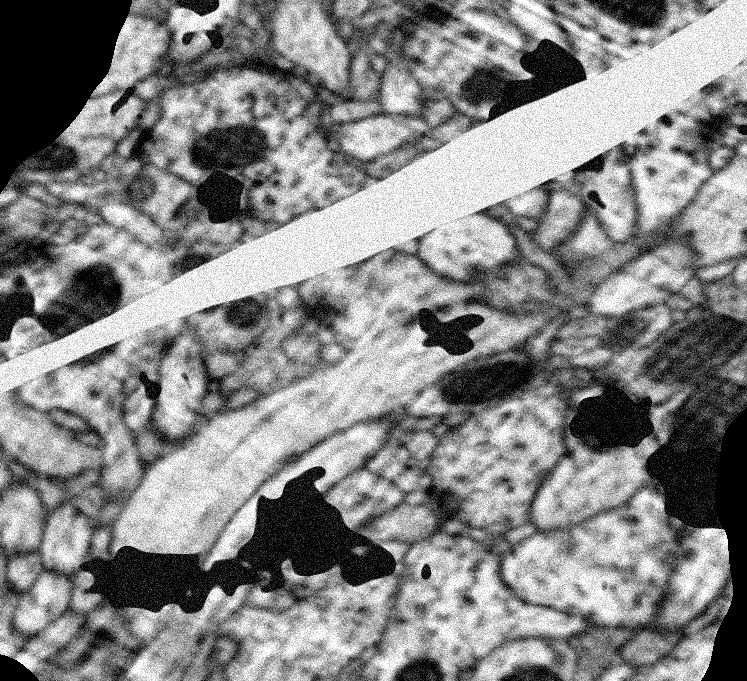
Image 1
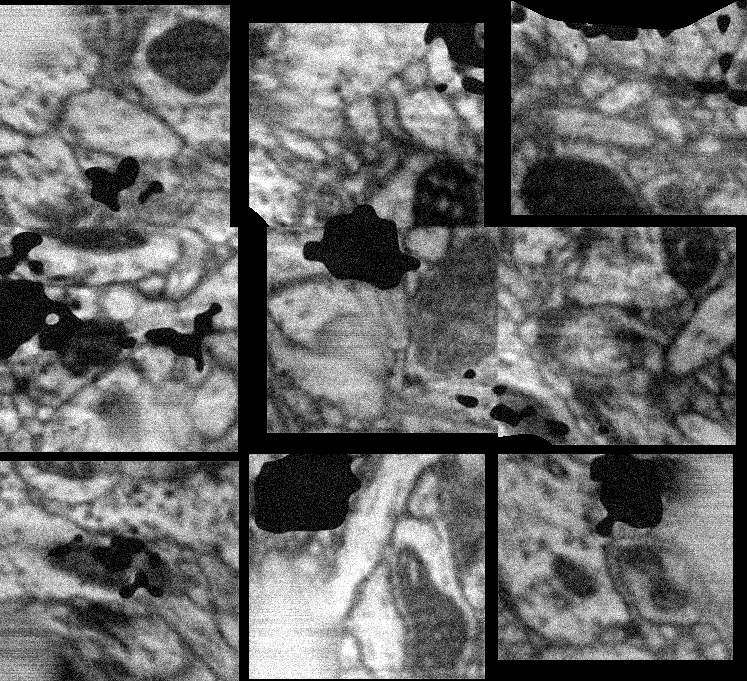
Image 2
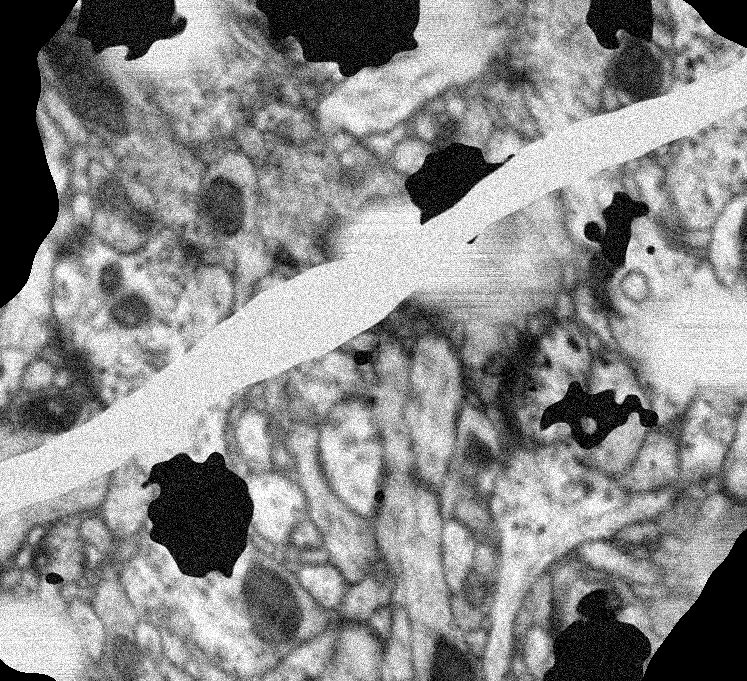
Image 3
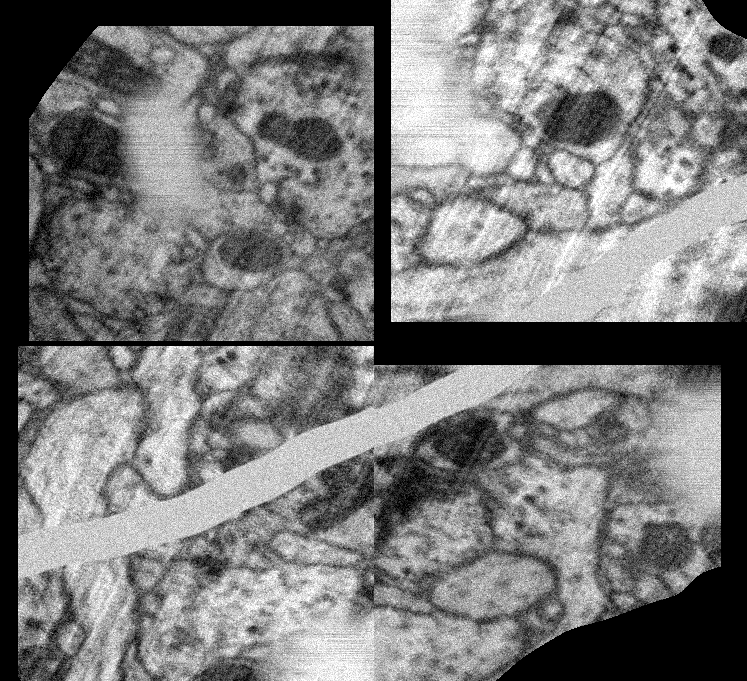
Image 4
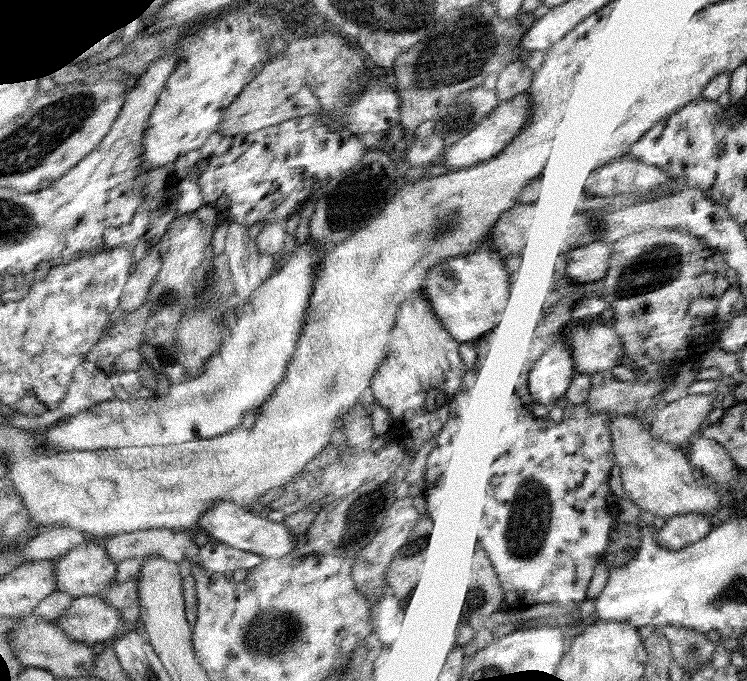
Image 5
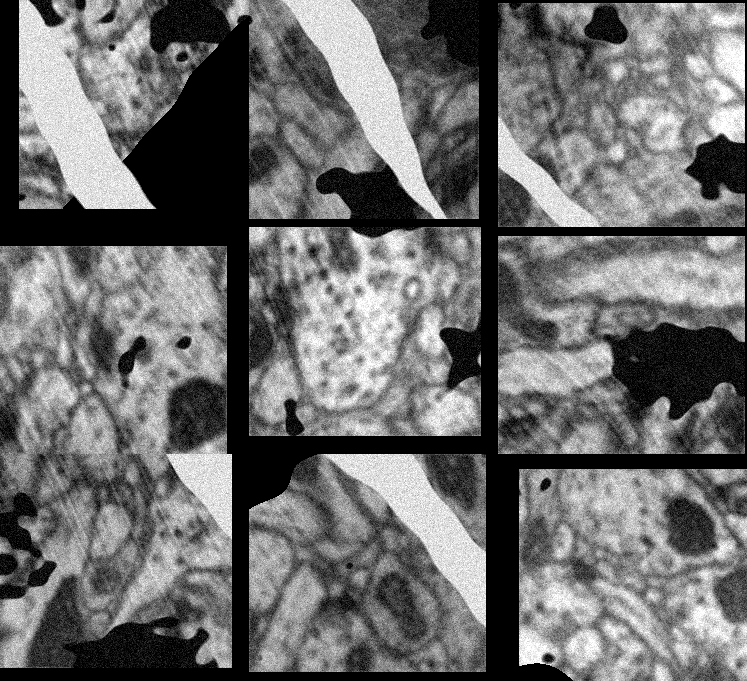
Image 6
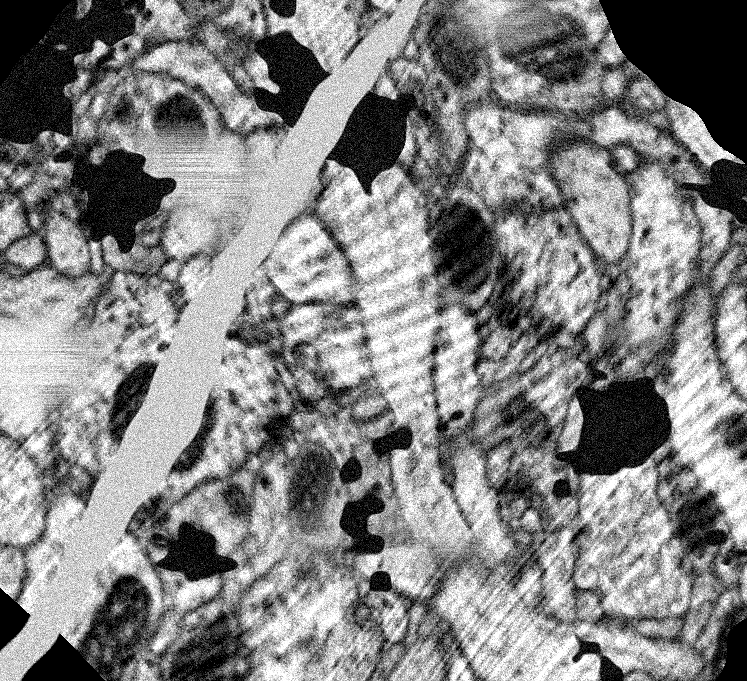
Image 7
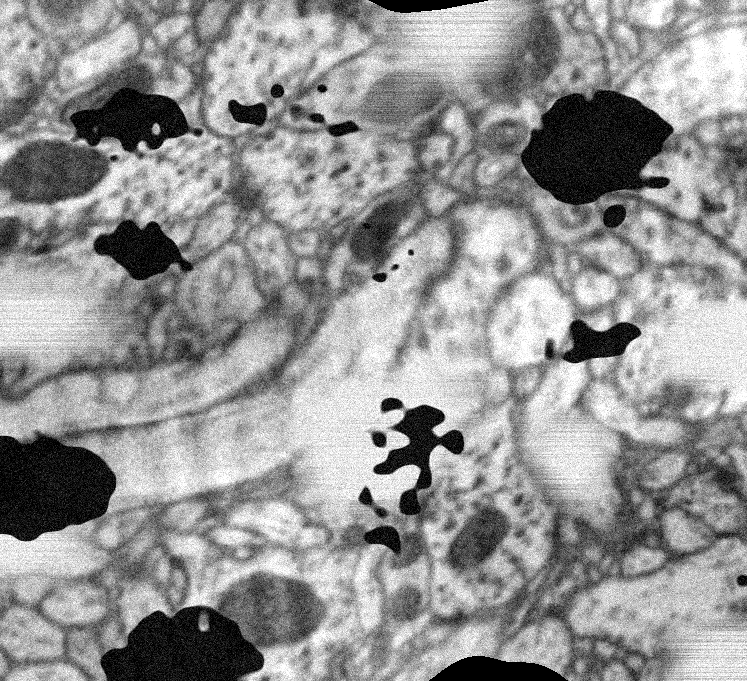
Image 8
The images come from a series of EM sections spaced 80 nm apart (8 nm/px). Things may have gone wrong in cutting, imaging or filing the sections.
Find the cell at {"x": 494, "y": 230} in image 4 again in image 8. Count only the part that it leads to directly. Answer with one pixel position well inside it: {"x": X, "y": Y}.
{"x": 534, "y": 321}

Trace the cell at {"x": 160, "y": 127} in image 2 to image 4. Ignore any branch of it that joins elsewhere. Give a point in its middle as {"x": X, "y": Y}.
{"x": 500, "y": 584}

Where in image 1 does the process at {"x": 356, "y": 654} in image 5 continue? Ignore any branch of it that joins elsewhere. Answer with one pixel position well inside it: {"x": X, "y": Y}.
{"x": 24, "y": 216}

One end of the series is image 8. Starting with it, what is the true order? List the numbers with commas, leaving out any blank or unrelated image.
8, 1, 5, 7, 4, 3, 6, 2

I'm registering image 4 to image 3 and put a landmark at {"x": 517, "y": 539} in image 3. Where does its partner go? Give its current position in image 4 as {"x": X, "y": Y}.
{"x": 572, "y": 476}

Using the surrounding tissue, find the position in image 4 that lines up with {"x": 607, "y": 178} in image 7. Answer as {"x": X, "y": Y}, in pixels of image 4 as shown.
{"x": 532, "y": 591}

